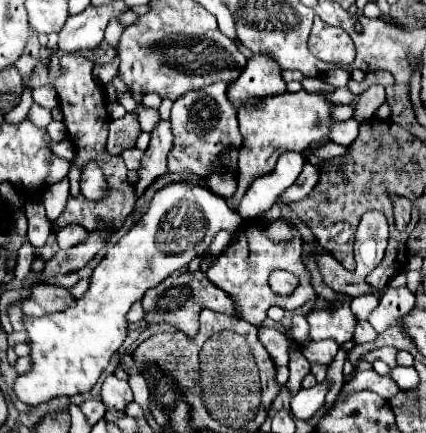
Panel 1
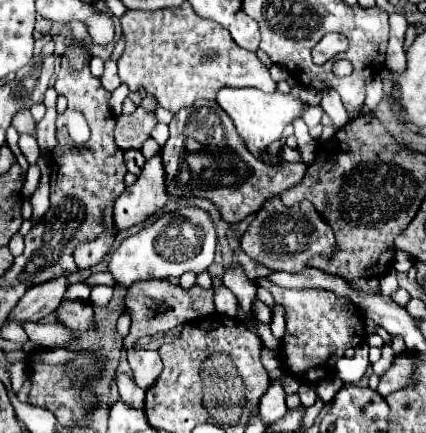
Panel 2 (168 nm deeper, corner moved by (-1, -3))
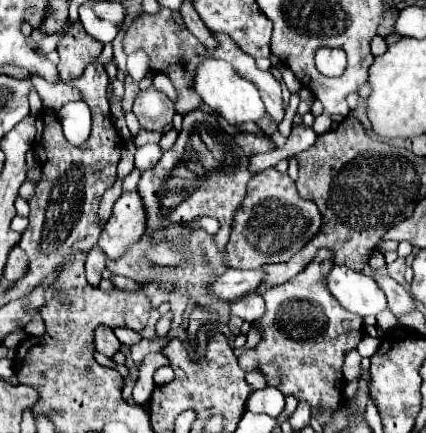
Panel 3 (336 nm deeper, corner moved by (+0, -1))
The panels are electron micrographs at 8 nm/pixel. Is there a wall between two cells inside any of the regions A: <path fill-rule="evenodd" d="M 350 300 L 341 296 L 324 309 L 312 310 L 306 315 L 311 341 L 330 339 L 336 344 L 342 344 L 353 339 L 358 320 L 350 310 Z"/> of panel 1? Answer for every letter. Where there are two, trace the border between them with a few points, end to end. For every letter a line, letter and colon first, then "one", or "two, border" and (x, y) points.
A: one

